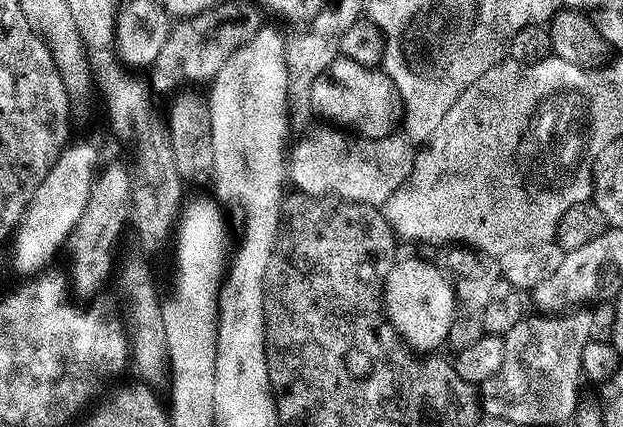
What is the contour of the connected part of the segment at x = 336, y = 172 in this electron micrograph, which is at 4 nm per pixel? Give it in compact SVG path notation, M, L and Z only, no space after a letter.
M328 124L320 125L324 126L309 129L293 150L291 147L286 162L287 177L299 193L329 194L380 208L410 176L416 150L399 133L386 138L361 138Z

